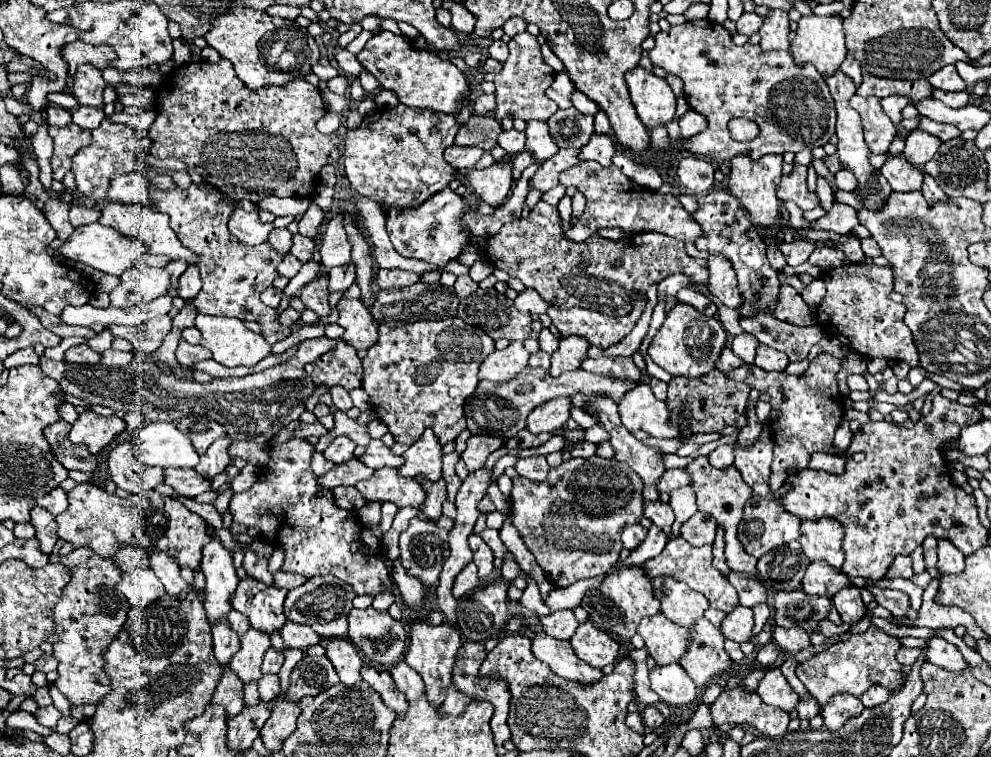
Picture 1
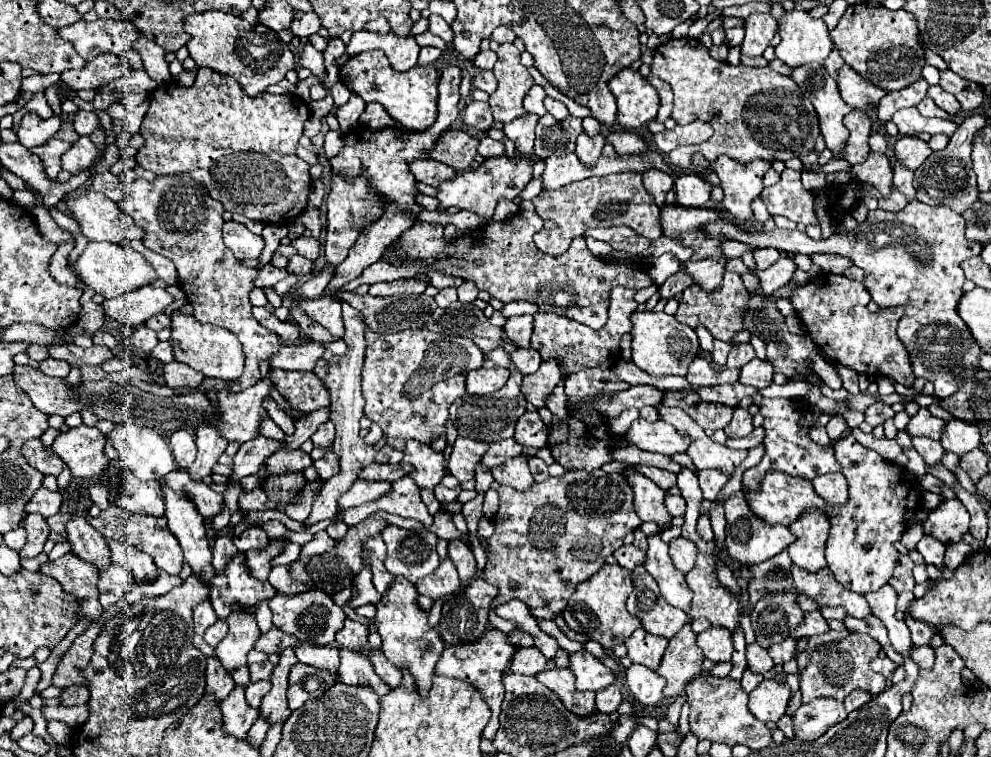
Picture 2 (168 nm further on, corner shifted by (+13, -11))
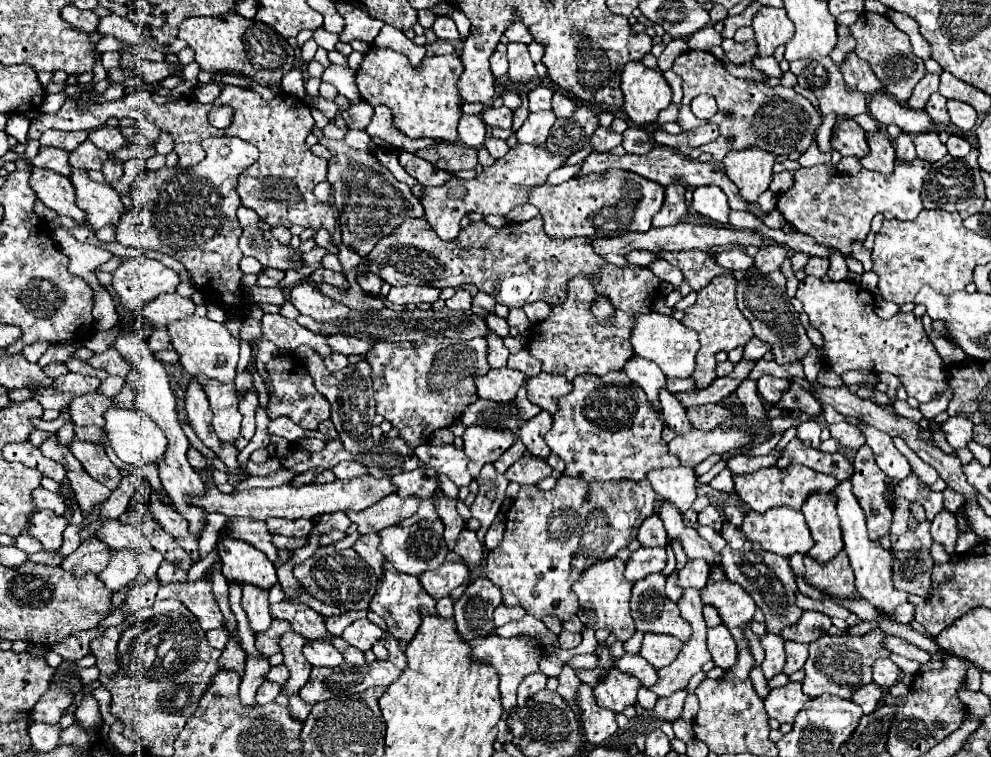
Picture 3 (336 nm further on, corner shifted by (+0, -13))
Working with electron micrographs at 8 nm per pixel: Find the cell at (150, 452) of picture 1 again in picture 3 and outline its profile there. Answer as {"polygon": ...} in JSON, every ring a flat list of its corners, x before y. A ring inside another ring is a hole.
{"polygon":[[111,406,103,412,103,418,105,418,105,432,109,438,109,444,121,462,131,464,131,466,155,464,159,456,163,456,167,448,167,438,163,436,163,432,159,432,159,426,145,412,123,410,123,408]]}

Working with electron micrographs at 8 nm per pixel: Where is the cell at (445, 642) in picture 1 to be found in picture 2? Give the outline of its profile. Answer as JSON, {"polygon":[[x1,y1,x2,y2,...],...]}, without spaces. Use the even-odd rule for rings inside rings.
{"polygon":[[396,578,390,590,382,594,382,600,376,604,376,624,378,634,382,636,382,652,384,656,398,668,408,670,414,676,418,694,422,698,428,698,428,692,432,688,432,676,434,666,442,656,444,642,442,638,428,626,428,614,418,606,416,602,418,592,412,582,406,578]]}

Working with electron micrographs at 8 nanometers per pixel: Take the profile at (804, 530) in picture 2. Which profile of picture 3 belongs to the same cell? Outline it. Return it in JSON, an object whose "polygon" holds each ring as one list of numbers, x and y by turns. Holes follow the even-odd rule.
{"polygon":[[811,492,801,512,805,514,807,526,815,540,815,546,807,554,819,560,821,564,825,564,827,560,831,560,831,556,843,550,843,538,841,538,839,516,835,510,835,498,819,494,819,492]]}

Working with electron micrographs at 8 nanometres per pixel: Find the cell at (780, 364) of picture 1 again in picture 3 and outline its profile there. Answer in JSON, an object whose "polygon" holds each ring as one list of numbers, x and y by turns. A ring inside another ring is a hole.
{"polygon":[[763,376,757,380,757,388,759,388,759,394,765,402,769,404,777,404,781,400,781,396,789,390,791,382,789,380,783,380,783,378,773,378,773,376]]}

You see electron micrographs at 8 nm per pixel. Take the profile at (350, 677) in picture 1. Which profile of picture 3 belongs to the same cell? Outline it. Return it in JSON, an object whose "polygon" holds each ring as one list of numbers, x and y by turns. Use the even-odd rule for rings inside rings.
{"polygon":[[311,640,303,646,303,656,313,666,339,666,343,664,343,656,333,648,329,640]]}

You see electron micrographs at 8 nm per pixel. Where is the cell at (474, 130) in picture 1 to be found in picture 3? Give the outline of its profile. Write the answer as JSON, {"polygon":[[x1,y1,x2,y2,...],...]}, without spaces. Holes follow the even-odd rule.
{"polygon":[[437,142,429,148,417,150,415,154,419,158,431,162,435,168,441,168,447,172,459,172,459,170,469,170,469,168,477,166,477,150,469,148,461,142,457,142,457,144]]}

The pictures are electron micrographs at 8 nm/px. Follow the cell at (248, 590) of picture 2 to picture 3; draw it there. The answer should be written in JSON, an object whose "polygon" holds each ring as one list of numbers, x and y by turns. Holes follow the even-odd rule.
{"polygon":[[227,528,219,530,219,556,223,560,223,574,227,580,237,580,239,584,247,582,259,588,271,588,277,582,275,566,267,560,267,556,263,556,263,552,259,552,257,548,251,548,251,544,229,536]]}

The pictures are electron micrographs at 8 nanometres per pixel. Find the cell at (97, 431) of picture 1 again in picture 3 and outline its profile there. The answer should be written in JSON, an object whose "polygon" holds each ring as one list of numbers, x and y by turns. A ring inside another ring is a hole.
{"polygon":[[73,440,71,442,71,452,81,462,81,466,85,468,85,472,93,480,101,482,109,490,115,490,119,486,121,472,107,458,107,454,105,454,105,450,101,446,95,446,95,444,89,444,89,442,81,442,81,440]]}

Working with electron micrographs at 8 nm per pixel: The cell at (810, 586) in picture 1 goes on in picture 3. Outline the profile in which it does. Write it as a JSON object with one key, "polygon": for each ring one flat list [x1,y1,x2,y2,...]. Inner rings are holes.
{"polygon":[[841,550,827,564,819,564,817,560,805,554,805,568,807,568,805,580,811,586,819,588,821,592,837,600,855,598,855,592,857,592,855,578,853,578,853,570,849,566,849,558,845,550]]}

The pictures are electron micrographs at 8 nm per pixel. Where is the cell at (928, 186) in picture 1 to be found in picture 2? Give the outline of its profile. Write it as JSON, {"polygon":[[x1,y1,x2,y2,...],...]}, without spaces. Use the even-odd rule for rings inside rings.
{"polygon":[[896,162,892,166,892,170,894,170,894,186,896,186,896,190,900,190,908,200,914,200,916,198,916,190,912,186,914,172,912,170,906,170,900,162]]}

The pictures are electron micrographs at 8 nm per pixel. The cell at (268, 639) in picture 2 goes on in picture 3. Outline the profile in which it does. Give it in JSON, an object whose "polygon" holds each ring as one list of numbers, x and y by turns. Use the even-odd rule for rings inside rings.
{"polygon":[[273,620,271,628,267,628,265,632,257,632,255,634,255,646,263,656,273,656,279,652,279,636,283,632,291,630,291,626,287,622,281,620]]}

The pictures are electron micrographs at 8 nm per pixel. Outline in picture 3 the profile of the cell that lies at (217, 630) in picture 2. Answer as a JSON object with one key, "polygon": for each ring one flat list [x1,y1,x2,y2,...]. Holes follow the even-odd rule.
{"polygon":[[221,628,221,630,209,630,207,632,207,642,209,642,211,648,223,650,225,644,227,644,227,640,229,640,229,634,227,634,225,628]]}

